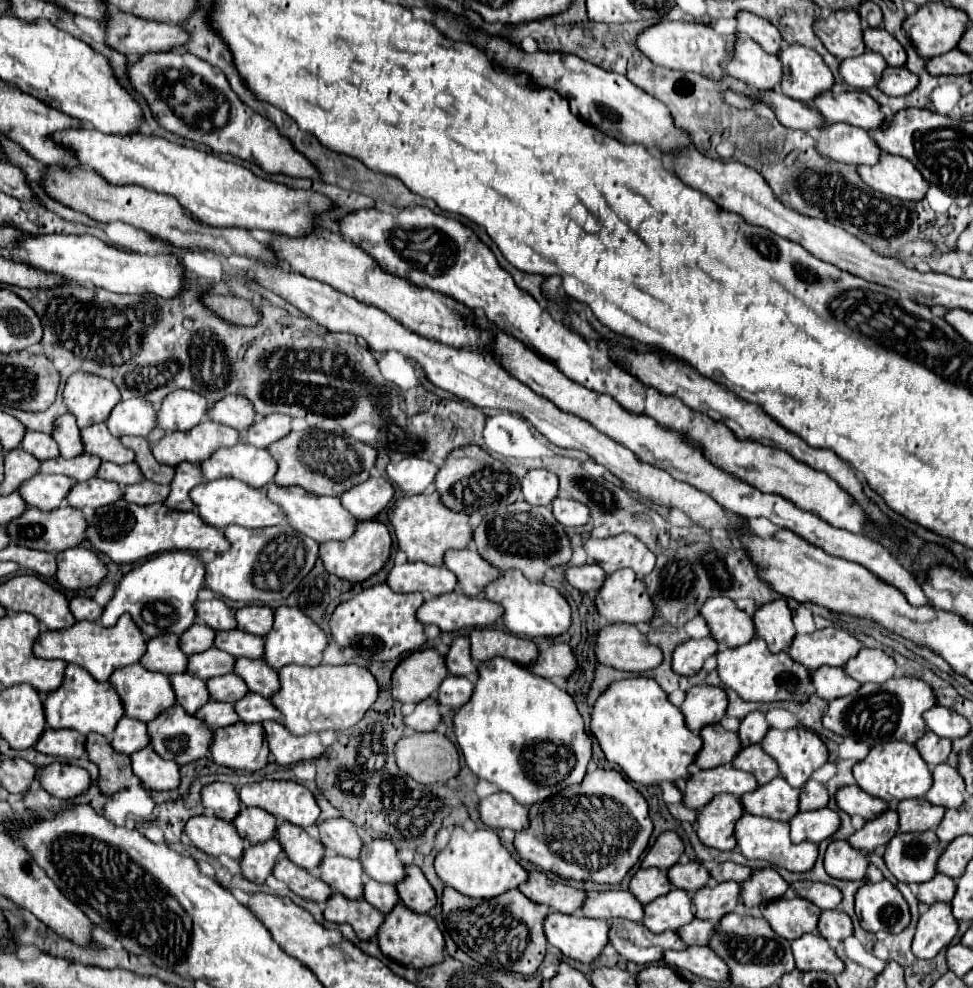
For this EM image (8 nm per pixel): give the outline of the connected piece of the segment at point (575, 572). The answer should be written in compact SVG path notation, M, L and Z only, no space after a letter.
M581 565L581 567L567 567L567 581L583 591L583 593L595 593L605 583L607 573L599 565Z

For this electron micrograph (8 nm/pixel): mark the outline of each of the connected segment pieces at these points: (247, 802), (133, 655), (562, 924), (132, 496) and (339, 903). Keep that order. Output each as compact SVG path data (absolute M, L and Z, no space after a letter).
M261 781L245 785L239 791L239 797L245 807L265 809L279 821L287 821L297 827L315 825L321 813L313 793L293 781Z
M123 615L115 627L103 627L101 623L87 623L79 621L75 627L61 629L61 631L43 631L39 641L35 643L35 655L41 659L63 659L67 663L75 663L83 669L87 669L95 681L109 681L111 673L115 669L139 663L145 653L147 639L135 627L131 615Z
M549 913L545 919L545 935L565 957L579 963L595 963L603 947L609 943L609 923L581 915Z
M141 481L135 485L123 487L123 499L129 503L137 505L153 505L153 503L163 503L169 495L169 485L159 485L151 481Z
M333 893L325 907L325 919L331 923L349 923L359 939L371 941L377 937L377 931L385 919L383 913L379 913L371 903L365 899L351 901L339 893Z

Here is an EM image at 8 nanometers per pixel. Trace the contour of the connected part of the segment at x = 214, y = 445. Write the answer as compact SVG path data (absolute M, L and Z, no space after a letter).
M203 421L191 431L167 433L151 451L159 463L179 465L183 461L201 463L221 447L237 445L237 431L215 421Z

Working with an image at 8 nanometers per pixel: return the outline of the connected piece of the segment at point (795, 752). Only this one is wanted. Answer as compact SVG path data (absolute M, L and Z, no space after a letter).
M769 729L761 747L779 763L781 775L795 789L801 789L813 771L829 759L827 745L809 729Z

